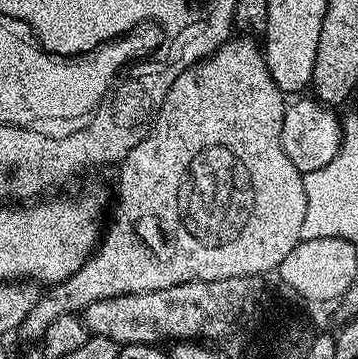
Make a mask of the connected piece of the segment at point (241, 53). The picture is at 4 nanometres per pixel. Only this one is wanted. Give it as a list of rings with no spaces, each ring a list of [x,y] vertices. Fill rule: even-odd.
[[[240,34],[235,38],[229,38],[217,47],[216,51],[209,54],[199,64],[193,64],[190,68],[180,70],[174,82],[163,89],[159,97],[160,109],[152,123],[152,129],[126,154],[126,158],[120,161],[120,181],[116,184],[116,209],[111,209],[110,219],[103,229],[100,243],[96,245],[95,252],[88,257],[87,262],[80,267],[70,278],[66,278],[60,284],[51,285],[41,295],[40,301],[22,318],[22,326],[18,330],[18,336],[28,342],[39,341],[46,334],[46,326],[58,318],[58,314],[80,314],[90,302],[98,302],[102,298],[114,298],[122,294],[146,294],[150,290],[166,290],[170,286],[178,286],[186,282],[214,282],[226,278],[260,278],[263,272],[275,273],[280,267],[282,258],[294,250],[302,240],[302,222],[306,222],[306,186],[304,174],[295,168],[286,156],[282,146],[282,124],[286,107],[285,93],[270,78],[270,70],[264,61],[264,54],[259,43],[247,35]]]

